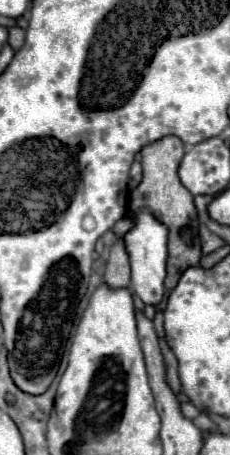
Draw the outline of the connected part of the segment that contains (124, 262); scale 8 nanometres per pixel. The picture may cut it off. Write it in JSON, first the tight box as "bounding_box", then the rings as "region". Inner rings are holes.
{"bounding_box":[105,239,131,287],"region":[[[117,239],[109,253],[109,261],[105,269],[105,283],[109,287],[129,287],[129,279],[131,279],[129,253],[125,249],[123,239]]]}

